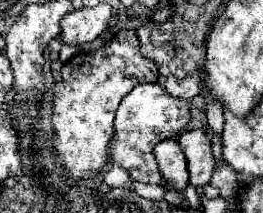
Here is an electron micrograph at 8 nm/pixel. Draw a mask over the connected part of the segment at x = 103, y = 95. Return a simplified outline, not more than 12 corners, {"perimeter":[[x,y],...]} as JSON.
{"perimeter":[[136,29],[62,67],[56,153],[68,177],[110,161],[118,103],[156,83]]}

